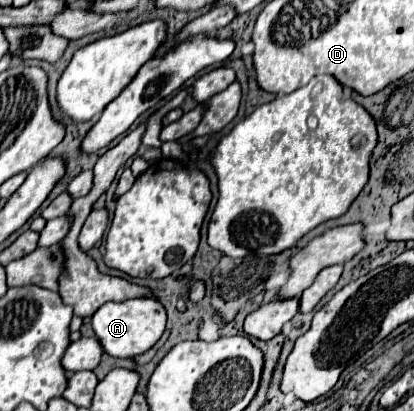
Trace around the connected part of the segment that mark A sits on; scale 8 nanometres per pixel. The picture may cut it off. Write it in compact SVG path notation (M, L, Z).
M126 299L122 303L106 303L92 315L94 337L104 353L120 359L132 359L142 355L162 337L166 329L166 309L154 299Z

